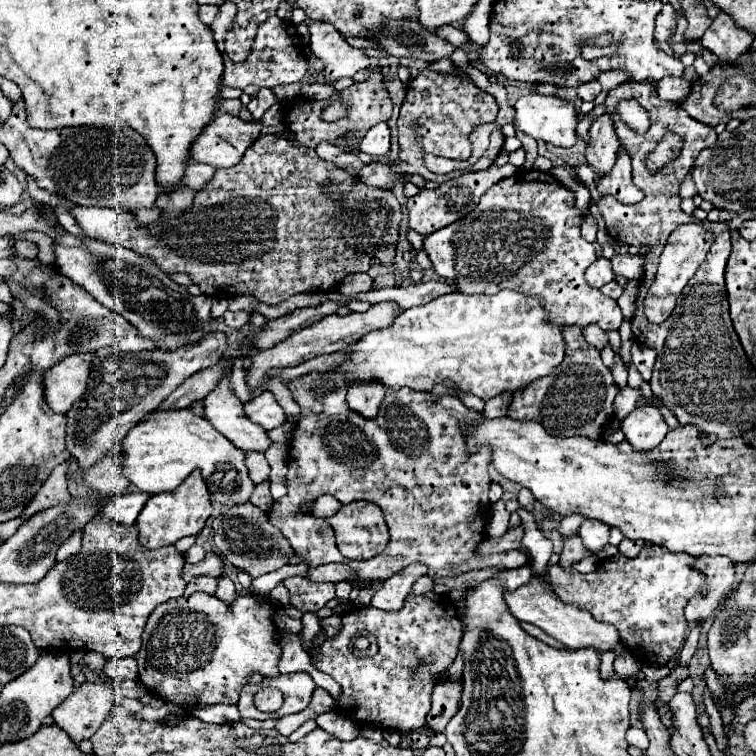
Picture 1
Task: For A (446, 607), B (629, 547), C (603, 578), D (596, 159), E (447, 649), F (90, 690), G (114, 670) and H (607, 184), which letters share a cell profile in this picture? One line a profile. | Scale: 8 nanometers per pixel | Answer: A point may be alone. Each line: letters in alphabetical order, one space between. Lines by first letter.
A E
B
C
D
F
G
H

